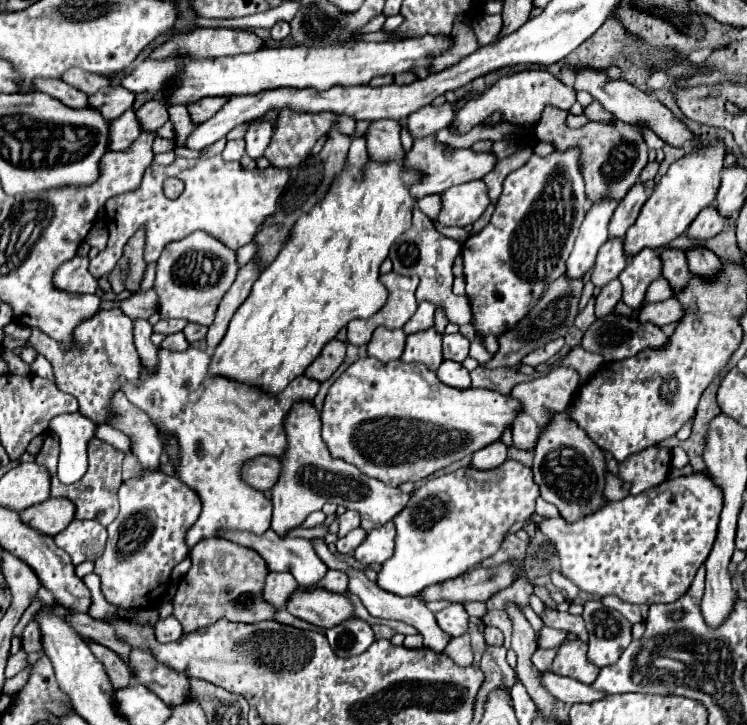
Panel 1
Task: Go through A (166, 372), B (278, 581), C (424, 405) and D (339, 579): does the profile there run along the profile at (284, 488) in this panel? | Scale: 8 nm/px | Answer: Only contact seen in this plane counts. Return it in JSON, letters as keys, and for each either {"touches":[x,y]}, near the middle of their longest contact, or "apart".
{"A":{"touches":[284,425]},"B":"apart","C":{"touches":[349,462]},"D":"apart"}

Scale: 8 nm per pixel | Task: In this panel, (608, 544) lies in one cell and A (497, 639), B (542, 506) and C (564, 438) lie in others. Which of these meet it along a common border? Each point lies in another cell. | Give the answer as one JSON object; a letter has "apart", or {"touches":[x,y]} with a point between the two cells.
{"A":"apart","B":{"touches":[554,517]},"C":{"touches":[582,517]}}

